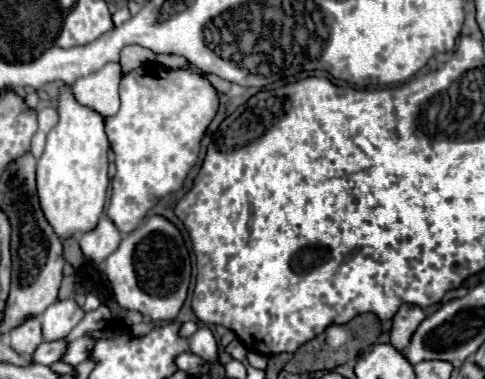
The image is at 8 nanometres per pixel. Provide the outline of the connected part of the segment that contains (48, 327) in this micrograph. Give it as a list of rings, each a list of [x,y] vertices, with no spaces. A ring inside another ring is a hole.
[[[58,299],[54,301],[42,315],[42,335],[44,341],[56,341],[66,337],[84,317],[84,311],[78,307],[74,299]]]

